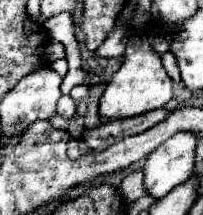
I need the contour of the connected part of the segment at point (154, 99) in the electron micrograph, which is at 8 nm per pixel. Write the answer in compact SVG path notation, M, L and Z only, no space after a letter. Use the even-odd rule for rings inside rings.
M130 35L122 67L114 73L100 99L100 117L122 119L122 117L134 117L160 109L172 99L172 85L174 81L168 77L166 69L162 67L162 59L148 43L148 37Z

